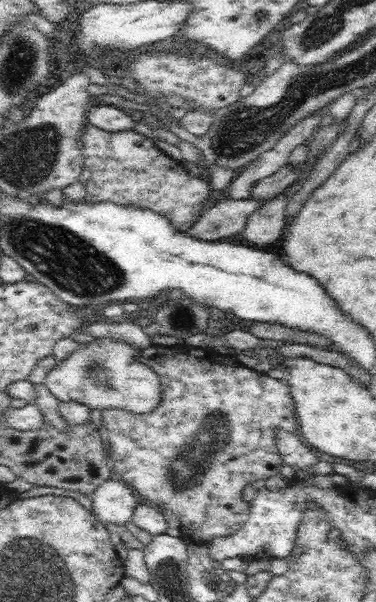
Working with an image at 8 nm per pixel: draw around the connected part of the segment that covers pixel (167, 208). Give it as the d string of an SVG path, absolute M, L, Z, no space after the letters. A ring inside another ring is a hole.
M87 121L79 141L82 146L84 165L91 176L86 184L85 200L90 203L99 201L111 201L117 205L135 205L141 209L151 209L167 217L177 231L187 231L203 213L203 203L209 198L209 187L204 180L190 174L182 162L174 160L163 150L160 150L150 138L138 135L135 130L108 132L104 129L95 128Z

